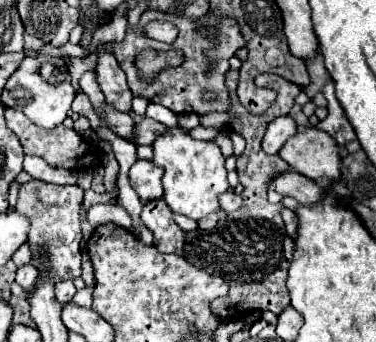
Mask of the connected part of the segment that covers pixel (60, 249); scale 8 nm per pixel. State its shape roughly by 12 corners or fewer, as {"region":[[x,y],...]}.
{"region":[[32,179],[16,211],[30,247],[46,247],[54,281],[80,267],[78,185]]}

